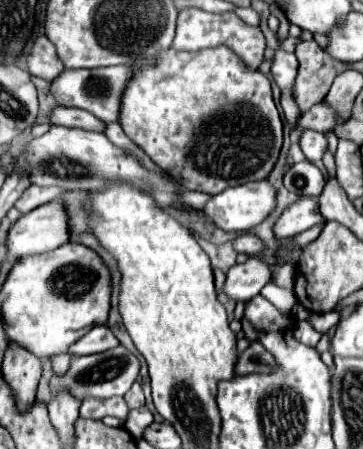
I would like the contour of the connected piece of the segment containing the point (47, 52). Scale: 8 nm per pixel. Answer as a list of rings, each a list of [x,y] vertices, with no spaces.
[[[40,35],[30,51],[28,51],[28,59],[26,59],[26,65],[28,65],[28,73],[30,75],[36,75],[36,77],[42,77],[46,81],[52,81],[54,77],[60,75],[60,71],[64,69],[60,65],[60,59],[56,57],[56,49],[54,45],[44,37]]]

